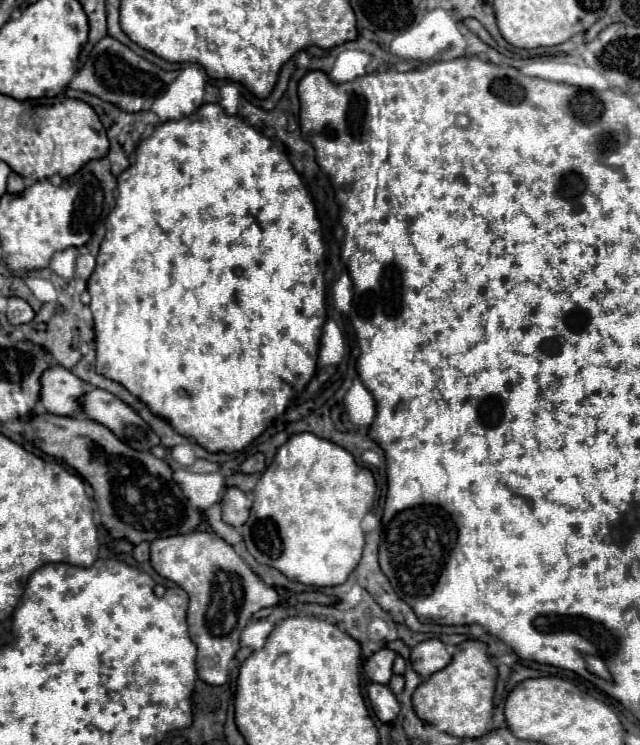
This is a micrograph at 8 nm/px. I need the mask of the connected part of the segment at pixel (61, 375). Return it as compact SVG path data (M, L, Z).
M55 365L47 369L41 377L41 405L47 413L73 417L81 415L81 397L87 393L85 381L75 377L71 371Z

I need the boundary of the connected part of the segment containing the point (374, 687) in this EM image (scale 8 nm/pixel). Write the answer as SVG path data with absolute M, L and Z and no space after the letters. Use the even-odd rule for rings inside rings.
M371 683L367 689L367 697L371 701L371 707L381 723L393 723L399 713L399 703L393 695L393 691L387 685Z

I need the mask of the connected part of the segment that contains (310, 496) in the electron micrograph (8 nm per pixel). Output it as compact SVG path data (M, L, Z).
M297 433L297 435L291 435L287 439L285 445L281 445L273 457L273 463L263 471L263 475L259 477L257 481L257 487L255 487L255 501L253 501L253 507L251 507L251 515L247 519L247 523L241 527L241 535L245 539L245 545L247 545L247 551L263 565L269 565L269 567L275 567L279 569L287 579L291 581L299 581L299 583L305 583L305 585L315 585L315 587L331 587L331 585L341 585L347 581L349 573L357 567L359 559L361 559L361 551L363 551L363 543L365 543L365 533L361 529L361 519L365 517L365 513L371 509L373 505L373 499L375 499L375 479L371 475L371 471L367 467L359 467L355 463L355 457L335 445L333 441L327 441L327 439L321 439L313 433Z

